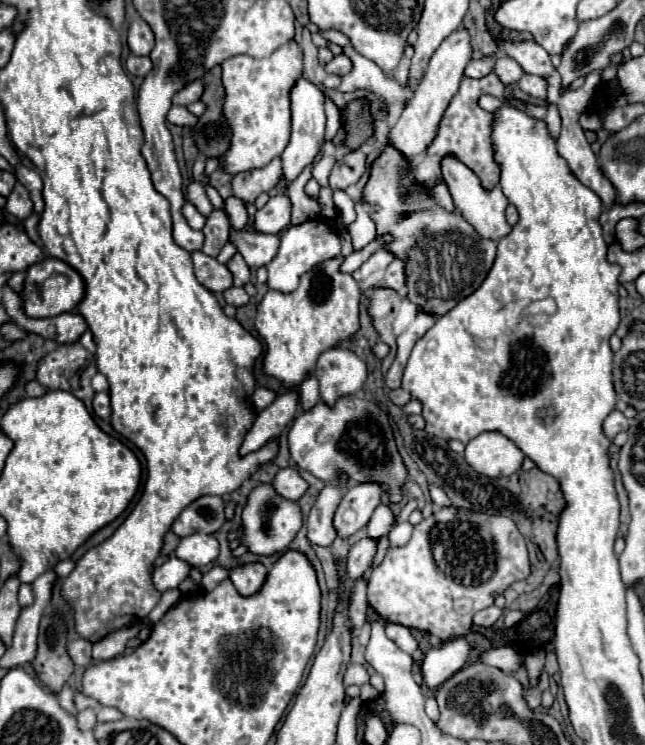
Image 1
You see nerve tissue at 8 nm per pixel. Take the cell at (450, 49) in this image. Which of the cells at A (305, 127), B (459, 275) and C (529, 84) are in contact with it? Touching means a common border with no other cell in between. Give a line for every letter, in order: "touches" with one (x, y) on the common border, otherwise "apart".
A: apart
B: touches (401, 154)
C: apart

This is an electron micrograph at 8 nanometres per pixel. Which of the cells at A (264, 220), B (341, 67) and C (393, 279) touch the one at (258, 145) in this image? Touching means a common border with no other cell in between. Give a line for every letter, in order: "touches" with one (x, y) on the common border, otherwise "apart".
A: apart
B: apart
C: apart

